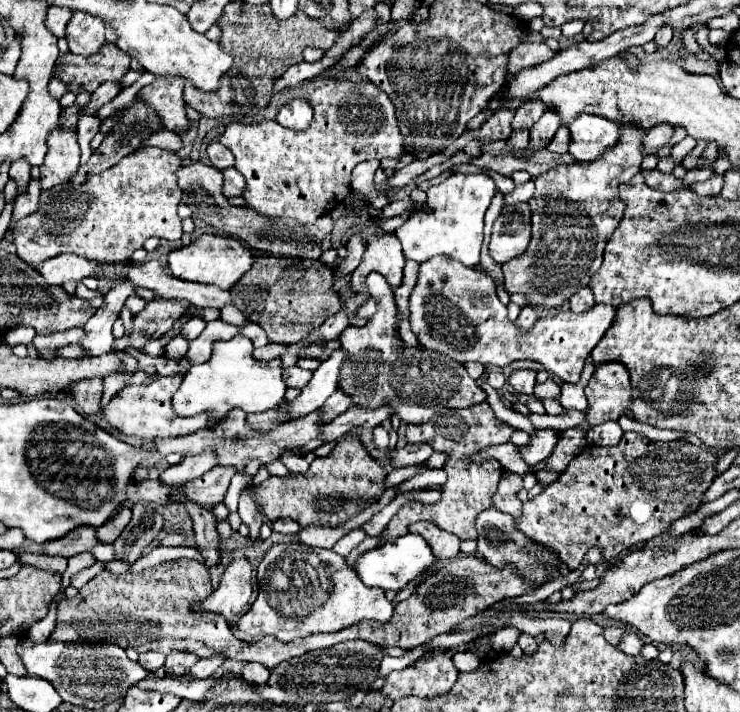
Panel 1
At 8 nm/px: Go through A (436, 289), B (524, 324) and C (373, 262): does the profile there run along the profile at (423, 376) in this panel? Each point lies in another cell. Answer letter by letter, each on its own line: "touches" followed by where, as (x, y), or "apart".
A: touches (442, 352)
B: apart
C: touches (384, 279)

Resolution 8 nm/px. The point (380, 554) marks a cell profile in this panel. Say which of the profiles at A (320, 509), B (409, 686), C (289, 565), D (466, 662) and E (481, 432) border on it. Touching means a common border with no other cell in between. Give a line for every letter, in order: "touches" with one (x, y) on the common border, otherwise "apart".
A: apart
B: apart
C: touches (365, 583)
D: apart
E: touches (393, 539)

